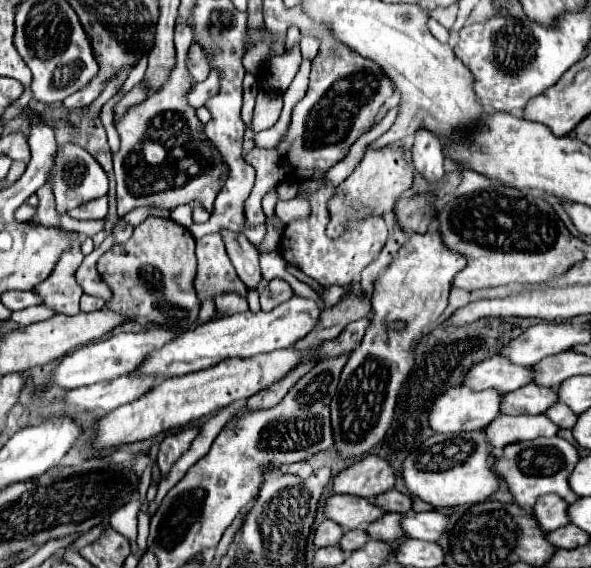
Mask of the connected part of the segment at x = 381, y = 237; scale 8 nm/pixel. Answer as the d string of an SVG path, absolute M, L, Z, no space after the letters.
M321 187L315 191L309 201L311 201L311 215L303 221L293 221L285 227L283 239L281 239L281 255L289 265L299 267L305 275L313 277L319 281L323 287L331 285L343 285L349 287L355 283L355 279L361 275L361 271L379 255L387 241L387 223L383 217L371 217L369 221L361 221L361 225L353 225L345 237L339 237L337 241L329 239L325 235L325 227L329 223L329 213L327 213L327 201L331 199L335 187Z

